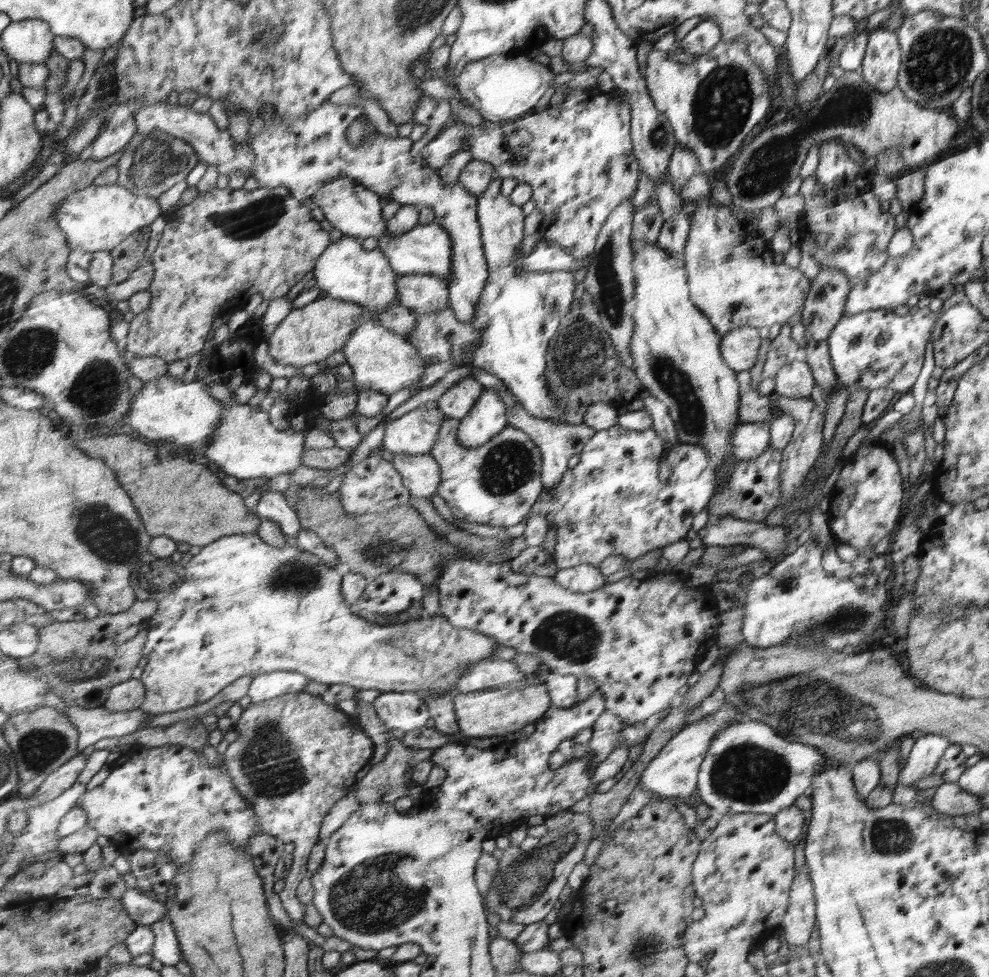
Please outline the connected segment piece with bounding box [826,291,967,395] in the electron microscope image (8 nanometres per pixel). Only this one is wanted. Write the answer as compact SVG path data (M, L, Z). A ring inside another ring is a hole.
M955 291L951 298L944 301L939 312L932 312L929 307L923 307L915 314L907 313L903 316L896 315L893 309L843 314L826 340L837 382L845 386L848 394L859 388L870 392L885 386L891 386L898 395L907 393L920 374L926 345L938 316L962 302L967 302L965 291Z

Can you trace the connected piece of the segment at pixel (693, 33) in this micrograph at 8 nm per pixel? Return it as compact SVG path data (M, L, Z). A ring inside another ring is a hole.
M703 19L686 34L683 41L684 52L692 56L706 55L721 43L721 27L712 19Z

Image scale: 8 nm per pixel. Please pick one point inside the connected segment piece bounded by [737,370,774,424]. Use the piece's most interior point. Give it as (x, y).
(755, 407)

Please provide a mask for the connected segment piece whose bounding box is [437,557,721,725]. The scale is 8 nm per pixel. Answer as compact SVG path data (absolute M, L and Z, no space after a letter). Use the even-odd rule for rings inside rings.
M447 557L444 559L444 563L442 563L441 578L438 581L437 588L440 614L444 615L451 625L454 625L456 628L467 628L487 634L494 640L497 640L498 645L509 646L516 649L518 653L534 654L534 656L540 658L542 665L546 665L550 671L555 673L572 675L577 678L584 676L584 678L594 680L606 699L605 710L617 714L623 720L623 723L627 725L635 725L645 721L652 714L656 714L668 706L670 698L678 692L678 688L682 688L686 684L688 676L692 676L692 672L696 670L696 664L704 658L704 654L706 654L706 636L708 636L708 640L710 640L710 636L716 636L716 630L720 630L719 624L721 623L718 616L720 612L716 608L716 598L714 598L715 591L711 589L711 586L694 587L688 581L686 582L684 578L674 581L649 581L649 579L640 580L630 577L618 580L614 584L607 583L602 588L598 588L593 592L574 593L558 585L553 577L514 573L513 570L510 570L508 563L492 564L477 561L476 559Z

